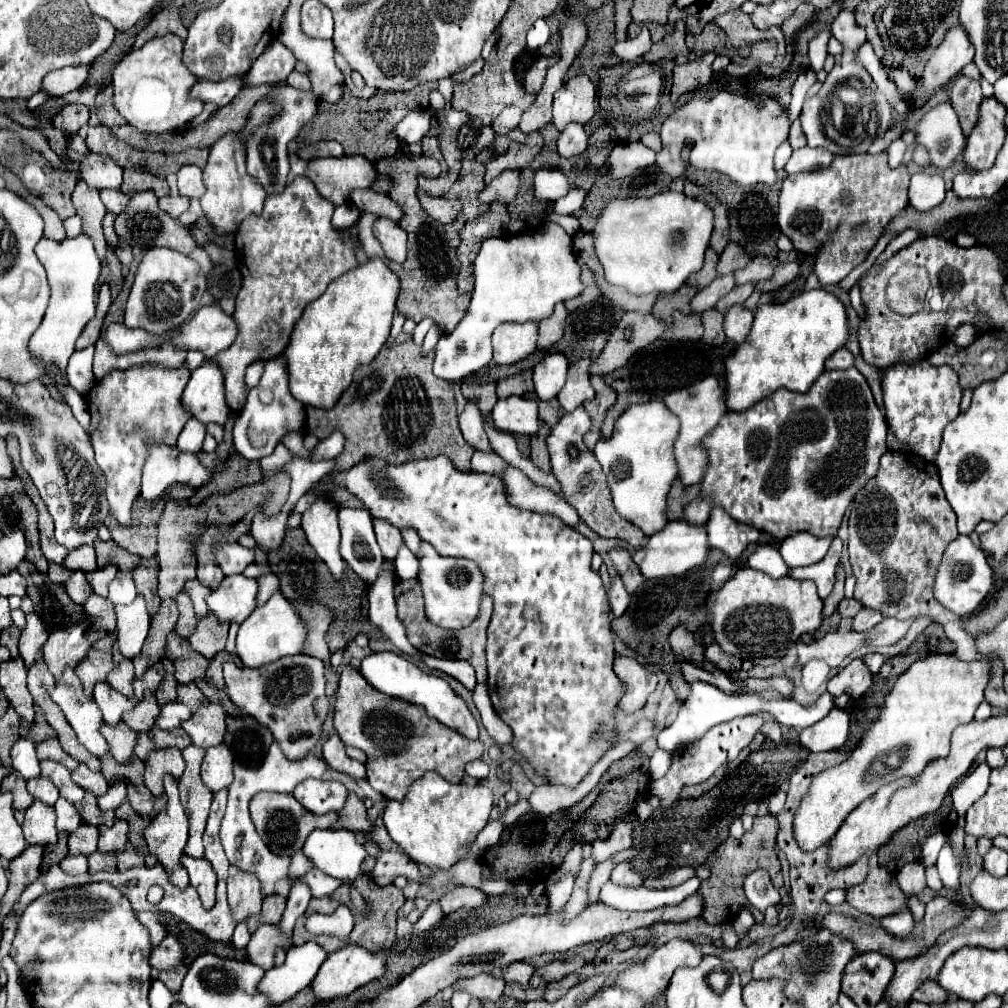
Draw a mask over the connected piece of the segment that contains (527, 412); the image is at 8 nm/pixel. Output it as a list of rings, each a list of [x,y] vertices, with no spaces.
[[[508,396],[496,402],[492,418],[498,430],[510,434],[536,434],[538,430],[538,404],[520,396]]]

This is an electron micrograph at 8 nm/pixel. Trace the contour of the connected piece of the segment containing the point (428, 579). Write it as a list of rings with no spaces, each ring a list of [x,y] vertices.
[[[422,542],[422,548],[416,554],[420,558],[420,586],[426,602],[426,616],[440,628],[462,630],[470,626],[480,612],[480,602],[484,596],[484,574],[480,568],[466,558],[448,558],[440,556],[434,546]]]

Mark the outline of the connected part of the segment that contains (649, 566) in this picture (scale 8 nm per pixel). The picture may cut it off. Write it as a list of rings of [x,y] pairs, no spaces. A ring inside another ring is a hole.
[[[672,520],[664,530],[650,536],[646,544],[634,552],[634,562],[648,580],[666,576],[684,576],[688,570],[704,564],[708,552],[710,552],[708,532],[704,530],[704,526],[688,526],[688,522],[684,520]]]

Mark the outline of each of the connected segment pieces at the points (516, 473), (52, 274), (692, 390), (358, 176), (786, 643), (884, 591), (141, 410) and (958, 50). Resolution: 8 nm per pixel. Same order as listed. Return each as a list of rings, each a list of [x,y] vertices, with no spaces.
[[[512,466],[504,474],[500,474],[500,478],[504,478],[508,502],[512,506],[560,518],[564,524],[576,528],[580,516],[576,508],[568,504],[568,500],[562,494],[556,494],[546,486],[536,486],[524,472]]]
[[[80,234],[78,238],[66,238],[62,242],[52,242],[48,238],[42,238],[36,244],[36,256],[48,272],[48,284],[52,294],[50,294],[50,304],[46,308],[44,320],[40,328],[34,332],[34,336],[30,338],[30,350],[32,354],[44,360],[46,374],[50,376],[52,364],[56,364],[62,372],[66,370],[66,362],[74,352],[76,338],[94,316],[100,260],[96,256],[92,240],[86,234]]]
[[[706,376],[704,380],[700,380],[692,386],[686,386],[686,388],[666,394],[664,404],[680,418],[680,436],[674,446],[674,456],[676,456],[678,470],[680,470],[680,480],[686,486],[698,484],[698,482],[702,482],[702,478],[708,470],[708,452],[702,450],[702,440],[708,436],[708,432],[712,432],[712,428],[716,428],[720,418],[724,414],[728,414],[726,392],[720,386],[716,376]]]
[[[340,156],[340,158],[316,158],[308,164],[306,176],[314,182],[316,190],[334,206],[342,206],[350,202],[350,192],[354,190],[366,190],[374,186],[378,180],[378,172],[374,164],[364,156]]]
[[[740,568],[718,592],[708,596],[712,612],[712,634],[726,654],[742,654],[752,664],[776,664],[786,650],[802,636],[814,634],[822,624],[822,600],[810,580],[774,580],[752,568]]]
[[[884,452],[876,476],[868,480],[852,502],[848,530],[850,564],[856,578],[854,598],[862,606],[900,620],[930,616],[944,626],[946,636],[956,644],[956,658],[987,658],[976,652],[974,638],[962,628],[962,620],[940,606],[932,594],[936,566],[940,564],[946,546],[958,536],[956,514],[948,506],[932,462],[926,462],[912,452]]]
[[[152,364],[134,366],[128,370],[114,370],[102,382],[96,382],[84,398],[92,416],[92,448],[96,452],[96,462],[106,476],[106,496],[112,516],[116,516],[122,526],[130,524],[132,502],[140,496],[140,474],[148,442],[174,446],[180,430],[190,418],[180,406],[180,396],[188,378],[186,366],[180,366],[178,370],[166,370]]]
[[[960,26],[948,30],[944,42],[928,60],[918,90],[924,96],[932,94],[934,90],[954,80],[960,74],[960,70],[972,62],[972,58],[974,58],[974,46],[970,44],[964,30]]]

